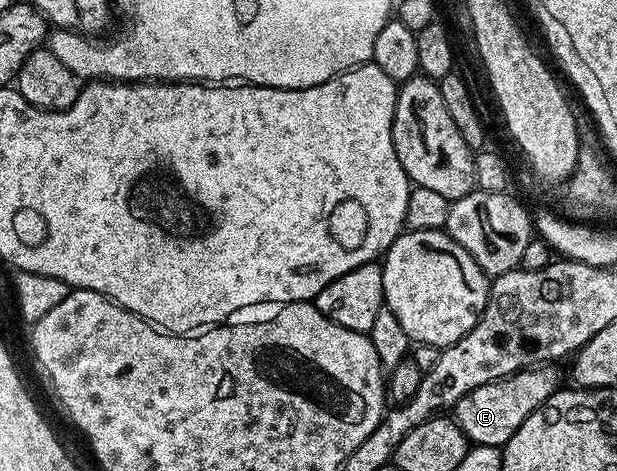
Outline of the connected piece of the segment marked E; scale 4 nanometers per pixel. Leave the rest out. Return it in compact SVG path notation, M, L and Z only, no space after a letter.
M560 366L529 367L487 385L479 385L479 389L471 389L471 393L452 407L452 418L457 420L470 444L504 448L515 429L519 429L519 425L523 425L523 421L527 421L527 417L531 417L531 413L535 413L535 409L539 409L539 405L543 405L562 386L561 371L557 367Z

